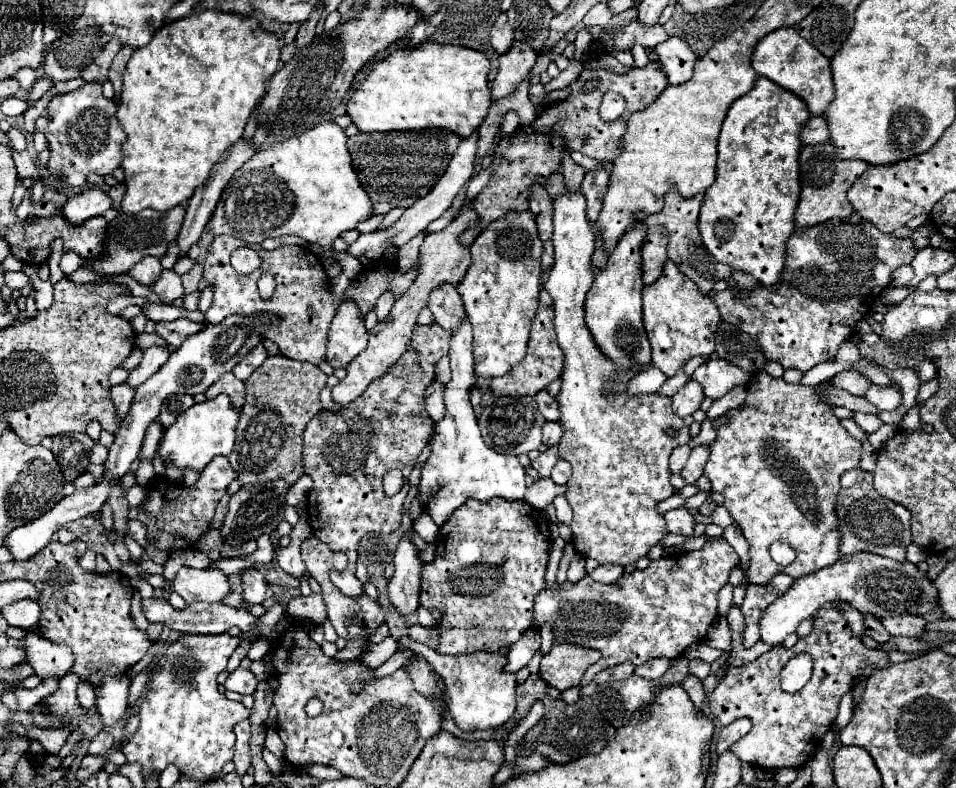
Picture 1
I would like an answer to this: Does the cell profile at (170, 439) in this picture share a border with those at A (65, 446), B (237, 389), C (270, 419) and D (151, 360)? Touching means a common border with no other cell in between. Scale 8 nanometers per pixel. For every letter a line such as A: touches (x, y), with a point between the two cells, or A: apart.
A: apart
B: touches (229, 400)
C: touches (235, 433)
D: apart

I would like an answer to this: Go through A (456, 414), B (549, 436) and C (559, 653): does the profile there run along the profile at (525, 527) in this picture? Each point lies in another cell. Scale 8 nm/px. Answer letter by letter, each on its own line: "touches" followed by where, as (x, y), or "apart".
A: touches (482, 500)
B: apart
C: apart

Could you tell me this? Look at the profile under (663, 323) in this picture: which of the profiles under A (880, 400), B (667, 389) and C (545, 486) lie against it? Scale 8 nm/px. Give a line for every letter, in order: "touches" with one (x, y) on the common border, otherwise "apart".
A: apart
B: touches (675, 373)
C: apart

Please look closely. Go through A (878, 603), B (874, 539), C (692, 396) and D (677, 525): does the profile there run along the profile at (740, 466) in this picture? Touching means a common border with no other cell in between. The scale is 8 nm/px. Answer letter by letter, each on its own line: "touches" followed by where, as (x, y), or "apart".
A: touches (818, 569)
B: touches (836, 512)
C: apart
D: apart

